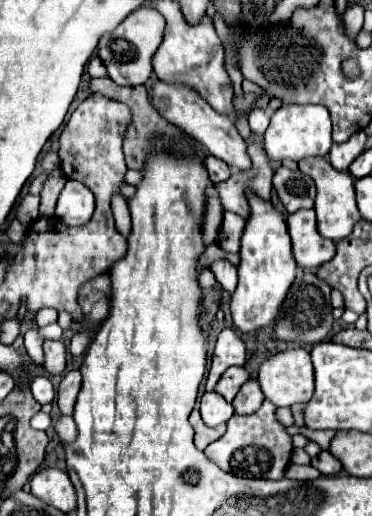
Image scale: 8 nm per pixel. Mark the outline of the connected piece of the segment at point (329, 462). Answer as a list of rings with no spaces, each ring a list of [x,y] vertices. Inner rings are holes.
[[[323,450],[317,458],[313,458],[313,460],[311,460],[311,466],[315,466],[315,468],[317,468],[321,474],[325,474],[325,476],[339,474],[339,472],[343,470],[341,462],[339,462],[335,456],[331,456],[331,452],[327,452],[327,450]]]

